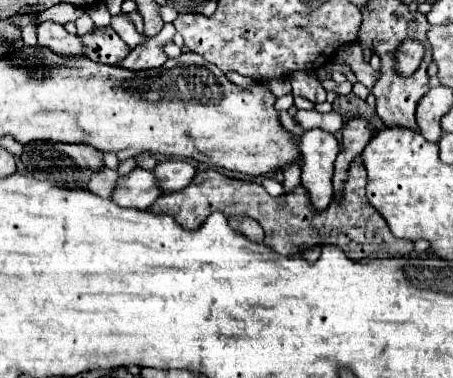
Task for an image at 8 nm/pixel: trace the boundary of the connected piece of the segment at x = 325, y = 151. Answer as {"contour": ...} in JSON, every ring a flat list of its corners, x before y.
{"contour":[[306,130,300,138,302,152,302,186,310,192,310,202,320,212,328,208,334,190,332,190,332,172,334,160,340,152,336,138,324,130]]}

